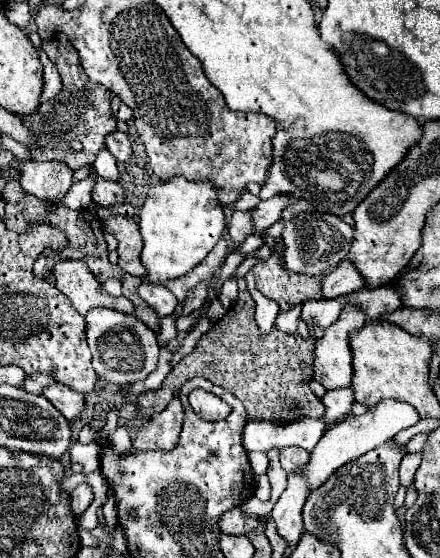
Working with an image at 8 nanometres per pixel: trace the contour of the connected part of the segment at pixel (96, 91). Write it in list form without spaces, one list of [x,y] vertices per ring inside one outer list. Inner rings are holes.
[[[57,33],[51,39],[43,41],[43,49],[49,55],[49,59],[57,65],[59,75],[63,79],[63,89],[61,89],[61,95],[57,95],[57,99],[49,103],[41,103],[41,107],[33,115],[23,117],[25,123],[29,123],[33,131],[37,131],[37,139],[45,143],[45,147],[37,147],[37,151],[33,151],[31,147],[31,155],[37,161],[43,161],[45,155],[67,155],[65,147],[69,147],[71,141],[81,141],[83,151],[75,155],[81,155],[81,161],[87,161],[87,165],[93,165],[99,149],[105,147],[105,137],[117,129],[117,119],[111,113],[111,93],[99,83],[93,83],[85,75],[79,63],[77,49],[71,45],[65,33]]]

